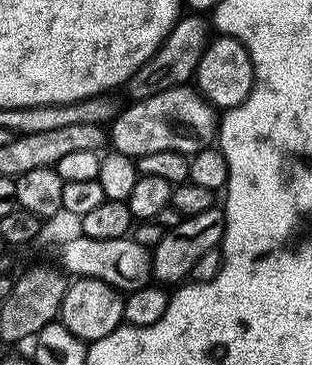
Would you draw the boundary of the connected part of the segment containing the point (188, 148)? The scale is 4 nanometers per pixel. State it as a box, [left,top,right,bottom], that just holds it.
[111,85,218,160]

